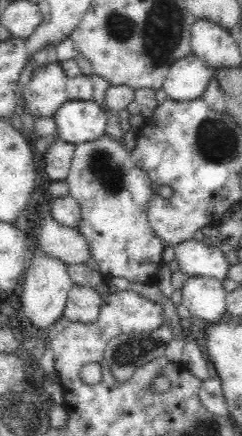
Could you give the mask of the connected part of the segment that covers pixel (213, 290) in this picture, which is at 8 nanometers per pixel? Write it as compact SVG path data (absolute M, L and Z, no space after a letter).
M188 275L180 288L181 303L193 316L210 323L226 313L226 294L221 281L206 276Z

